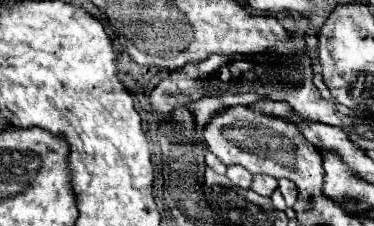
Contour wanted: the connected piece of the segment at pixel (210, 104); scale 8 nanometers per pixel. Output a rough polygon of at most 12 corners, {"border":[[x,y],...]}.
{"border":[[207,96],[197,100],[197,131],[209,124],[213,114],[225,108],[225,96]]}

